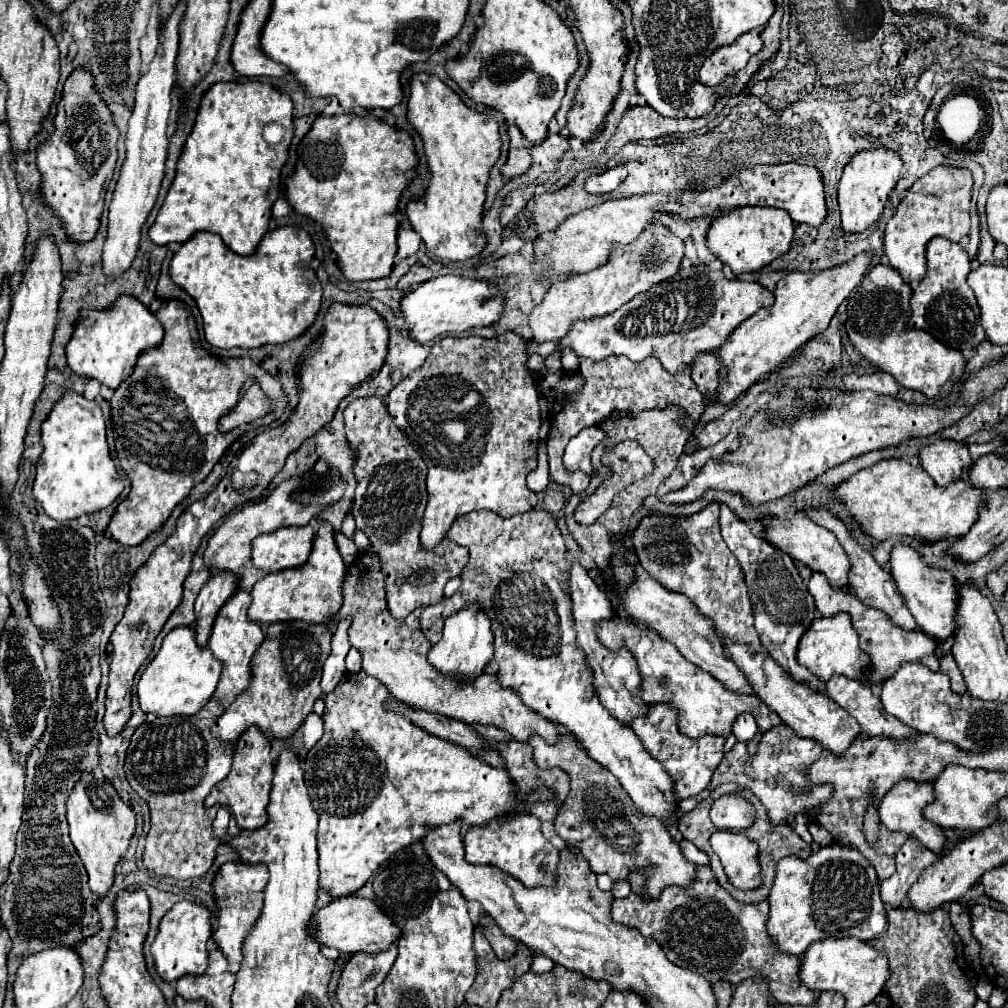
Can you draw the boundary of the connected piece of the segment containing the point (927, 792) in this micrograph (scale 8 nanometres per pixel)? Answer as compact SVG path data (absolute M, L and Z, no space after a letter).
M899 781L889 793L887 797L883 797L881 807L879 807L879 815L881 815L881 823L885 823L887 829L891 831L903 831L907 835L913 835L915 839L919 839L929 851L933 853L943 853L943 847L947 845L947 835L943 833L943 829L931 821L925 819L923 809L925 805L929 805L931 801L935 801L935 793L933 793L933 783L917 783L917 781Z

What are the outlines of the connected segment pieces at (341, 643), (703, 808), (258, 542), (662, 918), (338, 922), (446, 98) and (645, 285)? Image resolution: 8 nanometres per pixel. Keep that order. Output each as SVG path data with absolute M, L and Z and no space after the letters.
M345 617L337 623L335 635L333 635L333 645L331 645L333 649L331 649L331 655L327 657L325 667L322 669L321 697L317 701L323 701L323 697L337 687L339 679L345 673L345 657L347 657L347 651L351 649L349 639L347 639L347 629L351 625L351 619L353 617Z
M705 799L693 811L683 815L683 819L679 821L679 831L683 833L683 837L687 841L695 843L701 851L705 851L711 857L711 867L713 867L713 849L709 845L709 837L711 837L711 833L715 833L715 825L709 819L711 805L713 805L713 801Z
M283 527L275 533L265 533L253 541L253 565L263 571L283 571L301 567L313 547L313 529L305 527Z
M709 865L697 867L695 885L687 889L671 887L663 891L659 901L643 901L631 893L627 899L613 903L613 919L637 927L645 937L653 937L663 945L669 961L691 969L711 983L729 981L739 985L747 977L767 977L769 991L781 1005L815 1005L815 991L807 989L799 979L801 959L787 955L775 947L767 933L769 903L739 903L719 883Z
M339 897L333 899L327 907L319 909L313 917L315 931L313 937L327 947L335 947L341 953L381 953L389 949L391 943L395 943L401 937L399 925L387 917L371 899L363 897Z
M427 73L413 75L411 79L407 119L423 137L431 171L427 195L421 201L407 205L411 227L421 235L427 251L437 259L463 261L477 257L487 245L481 221L489 173L501 155L499 123L469 109L453 89Z
M651 225L639 241L631 245L619 245L613 249L609 261L599 269L589 273L573 275L567 281L557 281L545 293L545 299L531 311L529 327L533 331L533 341L559 341L563 339L573 321L585 321L595 317L605 317L617 311L621 305L631 301L637 293L649 291L659 281L673 277L679 271L679 263L685 255L683 241L671 233L665 225Z

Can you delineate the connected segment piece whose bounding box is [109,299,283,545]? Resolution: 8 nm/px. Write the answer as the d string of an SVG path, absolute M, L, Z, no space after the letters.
M177 299L165 301L155 315L165 329L163 345L139 357L135 373L119 385L109 401L117 457L131 479L131 493L121 501L109 523L113 539L121 545L141 545L153 531L161 529L171 511L197 483L205 481L225 449L239 437L241 431L221 433L217 425L237 405L241 387L249 377L263 381L263 391L279 405L283 401L281 381L263 371L255 361L219 361L203 347L197 347L191 333L193 315L185 303Z

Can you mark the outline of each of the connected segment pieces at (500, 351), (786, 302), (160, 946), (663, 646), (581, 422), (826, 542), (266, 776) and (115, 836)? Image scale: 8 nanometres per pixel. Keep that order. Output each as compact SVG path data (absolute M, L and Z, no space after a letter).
M503 333L495 339L445 337L431 347L425 363L407 375L387 397L387 409L411 447L427 463L427 509L423 517L421 547L437 547L453 521L471 511L489 509L501 517L513 517L535 509L537 495L527 489L525 477L537 467L537 443L541 409L533 377L527 371L527 339Z
M861 253L839 269L829 269L823 273L787 273L775 287L775 303L767 309L759 309L759 313L743 321L743 325L739 325L739 329L735 329L719 347L717 357L721 361L721 379L717 403L731 403L755 381L789 359L801 345L823 333L837 307L859 285L869 263L871 253Z
M179 901L173 909L163 917L159 925L159 935L151 945L151 953L155 959L157 973L173 983L179 977L191 973L201 975L207 969L207 941L211 939L211 911L205 905L197 905L195 901Z
M615 617L615 621L607 621L607 625L599 627L599 639L609 649L627 645L627 649L635 655L639 673L643 677L643 685L641 685L643 701L647 705L669 703L671 707L675 707L675 711L679 713L679 719L677 719L679 731L687 737L697 739L705 733L729 737L735 719L743 713L751 713L755 717L761 733L783 723L781 717L777 713L773 713L759 697L735 695L735 693L723 689L723 685L719 685L719 681L715 681L715 677L711 677L711 673L707 673L707 671L699 669L697 665L693 665L691 661L687 661L673 643L663 641L659 637L659 633L655 633L653 629L639 627L633 621L621 621L619 617Z
M579 357L579 371L585 377L585 385L575 395L573 403L565 405L565 409L555 417L555 427L551 429L551 439L547 441L549 453L549 473L561 485L571 485L571 489L583 487L583 473L575 471L569 473L563 469L563 449L571 437L579 431L592 426L601 426L605 417L615 411L647 411L647 409L665 409L667 405L677 405L683 409L683 429L695 429L703 411L705 411L705 397L697 395L697 385L689 379L689 373L671 375L663 369L657 357L647 357L639 363L627 361L627 357L607 357L599 363L593 363L585 357Z
M795 513L795 517L787 519L787 521L781 521L777 517L767 517L767 519L763 519L763 525L765 525L765 535L773 541L773 545L783 549L791 557L799 559L813 571L823 573L833 589L849 589L851 587L849 585L849 571L851 571L849 557L831 531L813 523L805 513Z
M247 729L243 737L235 743L235 757L231 773L211 789L211 793L205 799L205 807L225 807L235 817L239 829L261 829L261 825L267 823L267 803L271 793L271 781L275 773L275 765L271 759L271 743L259 729Z
M83 773L83 779L69 795L67 821L71 841L89 873L89 889L99 897L105 897L113 885L115 867L125 855L135 833L135 813L129 805L123 803L111 783L97 783L91 773Z

